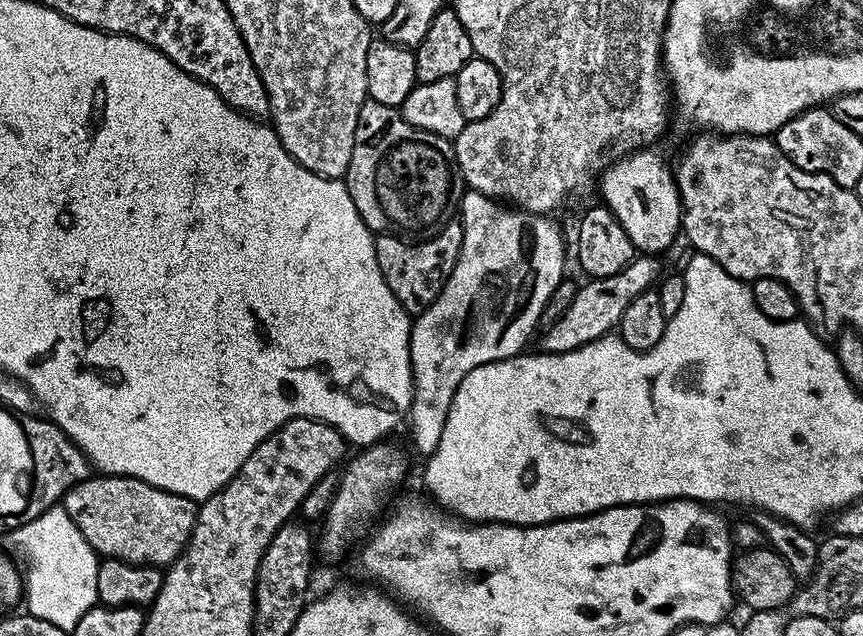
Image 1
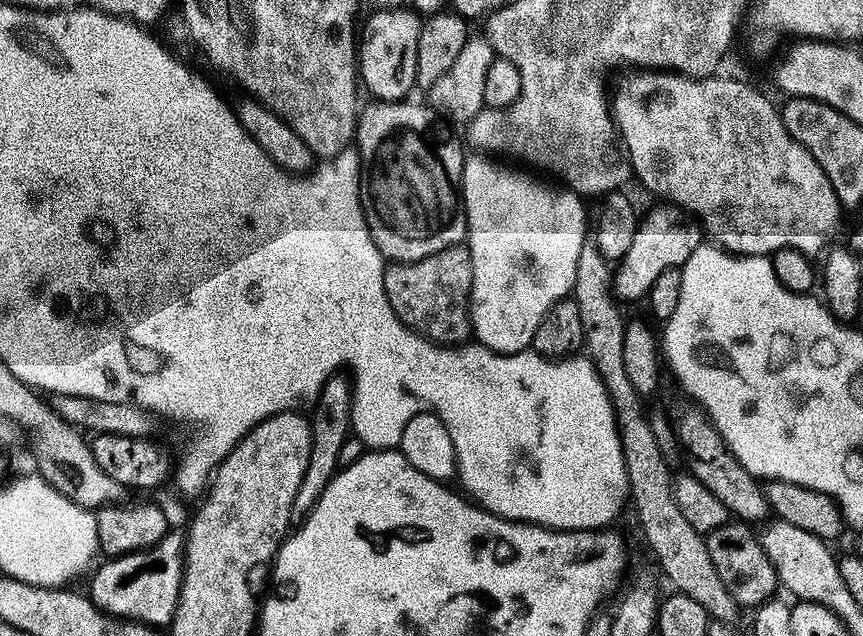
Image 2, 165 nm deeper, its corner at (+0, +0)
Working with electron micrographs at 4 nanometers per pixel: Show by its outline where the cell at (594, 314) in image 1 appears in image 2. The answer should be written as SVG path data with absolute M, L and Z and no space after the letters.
M667 207L656 208L648 217L640 220L634 242L618 262L612 277L612 290L617 301L643 301L664 271L683 268L686 258L690 258L690 254L694 254L694 250L702 243L701 225L683 208Z

